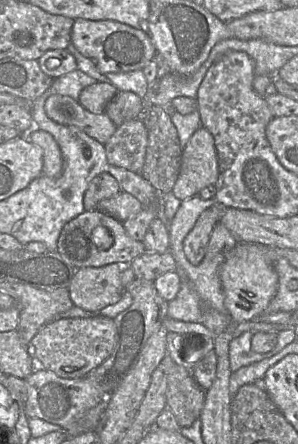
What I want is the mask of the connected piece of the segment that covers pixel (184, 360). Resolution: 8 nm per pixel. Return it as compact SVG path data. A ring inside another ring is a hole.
M166 317L163 321L166 331L167 354L174 362L187 370L193 367L214 348L214 334L202 323L185 322ZM191 335L203 339L201 348L189 344Z

